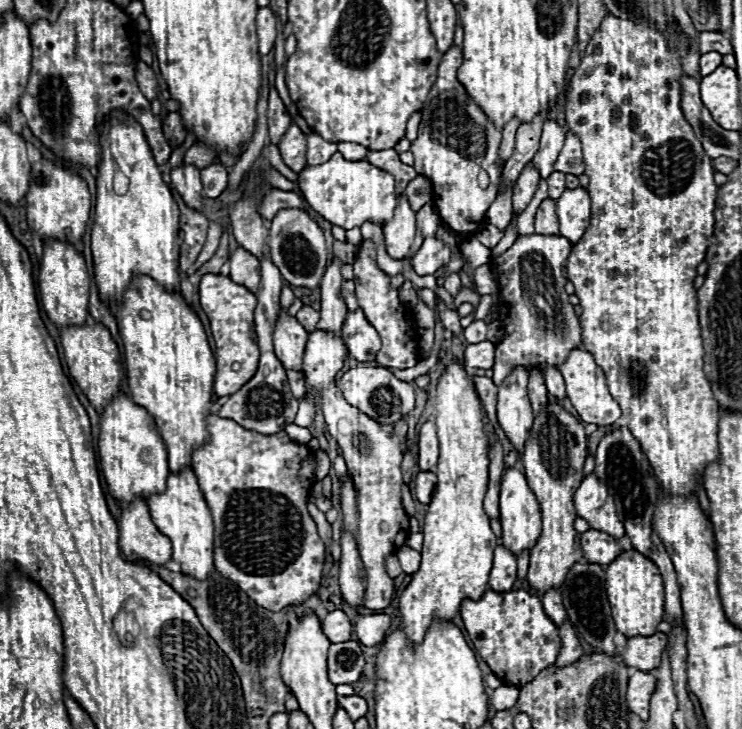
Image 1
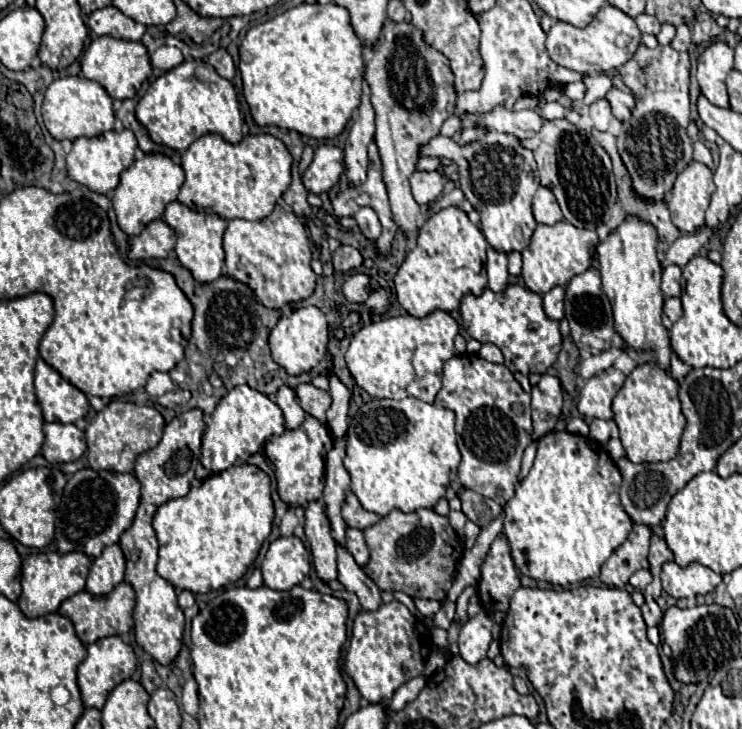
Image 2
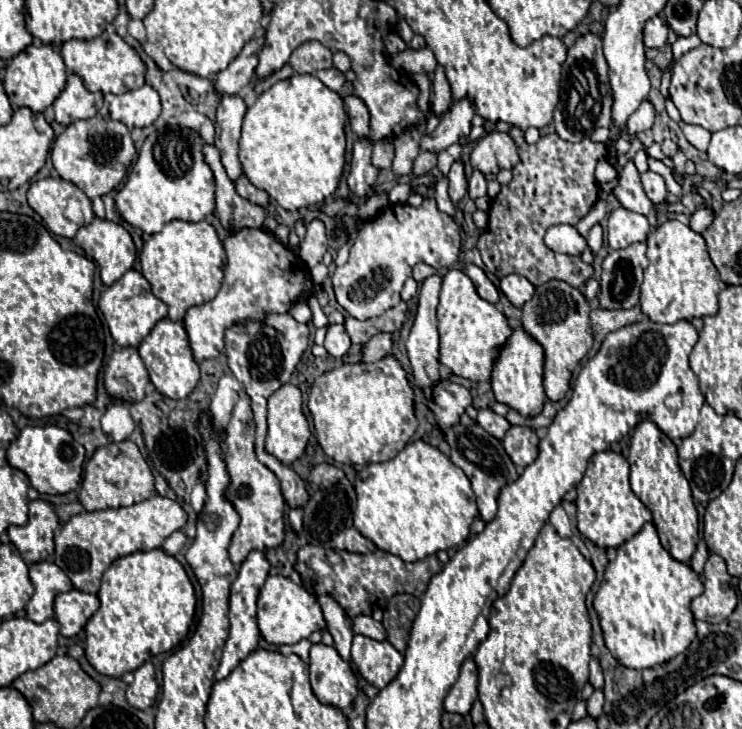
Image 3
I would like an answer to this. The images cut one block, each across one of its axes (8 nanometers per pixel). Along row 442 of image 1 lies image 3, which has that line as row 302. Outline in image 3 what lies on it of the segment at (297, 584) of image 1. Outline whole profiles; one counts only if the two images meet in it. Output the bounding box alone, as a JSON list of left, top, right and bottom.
[184,228,314,362]

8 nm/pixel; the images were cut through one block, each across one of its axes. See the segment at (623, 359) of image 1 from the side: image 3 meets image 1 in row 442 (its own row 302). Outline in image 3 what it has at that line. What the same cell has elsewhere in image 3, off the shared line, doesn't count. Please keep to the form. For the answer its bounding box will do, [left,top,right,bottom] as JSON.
[640,220,720,324]

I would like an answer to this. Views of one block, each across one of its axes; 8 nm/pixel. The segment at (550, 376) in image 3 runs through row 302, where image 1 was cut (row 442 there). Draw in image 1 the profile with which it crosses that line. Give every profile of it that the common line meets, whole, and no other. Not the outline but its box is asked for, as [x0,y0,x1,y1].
[522,396,588,596]

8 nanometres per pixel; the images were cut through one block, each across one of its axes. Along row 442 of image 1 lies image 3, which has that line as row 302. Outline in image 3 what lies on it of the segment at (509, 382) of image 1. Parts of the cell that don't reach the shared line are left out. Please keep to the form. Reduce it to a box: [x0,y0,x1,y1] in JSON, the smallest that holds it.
[500,274,534,306]

